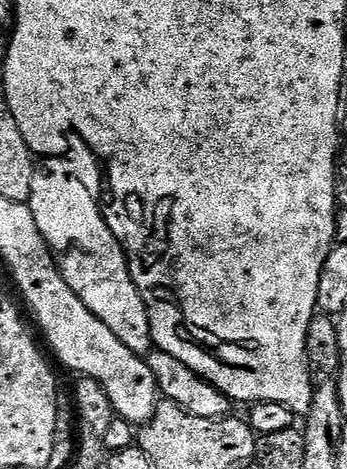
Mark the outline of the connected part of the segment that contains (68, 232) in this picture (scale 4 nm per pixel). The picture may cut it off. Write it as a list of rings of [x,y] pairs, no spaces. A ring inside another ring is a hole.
[[[49,156],[36,163],[31,186],[31,196],[28,200],[29,210],[36,218],[36,224],[41,229],[49,249],[52,250],[54,259],[60,269],[63,280],[79,296],[79,300],[86,306],[94,316],[127,348],[131,348],[135,353],[142,356],[148,355],[154,349],[153,333],[149,323],[149,313],[145,307],[145,302],[141,298],[141,293],[137,291],[137,286],[133,283],[133,277],[129,271],[129,259],[127,251],[121,244],[121,239],[109,227],[107,219],[101,215],[101,206],[97,203],[95,195],[89,191],[87,183],[81,179],[81,174],[62,156]]]

